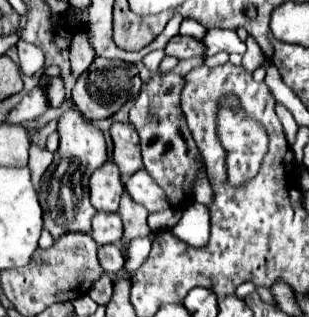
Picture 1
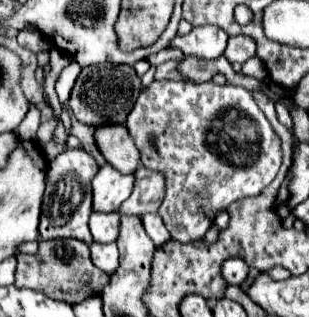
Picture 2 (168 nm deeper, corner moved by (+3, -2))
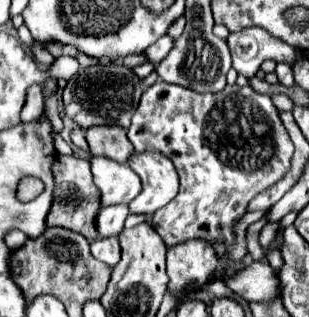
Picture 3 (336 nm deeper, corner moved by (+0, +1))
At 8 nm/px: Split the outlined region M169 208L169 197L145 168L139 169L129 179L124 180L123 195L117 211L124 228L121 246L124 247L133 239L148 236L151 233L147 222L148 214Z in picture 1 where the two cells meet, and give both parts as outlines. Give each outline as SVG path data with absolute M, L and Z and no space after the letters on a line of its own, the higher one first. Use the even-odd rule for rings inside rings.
M145 168L139 169L129 179L124 180L124 187L134 202L143 205L149 214L171 208L166 192L163 192L162 187L158 186L158 182L154 181Z
M125 187L123 188L123 195L121 196L117 213L122 219L124 228L121 240L122 247L133 239L142 238L151 233L147 222L149 211L143 205L135 203Z

